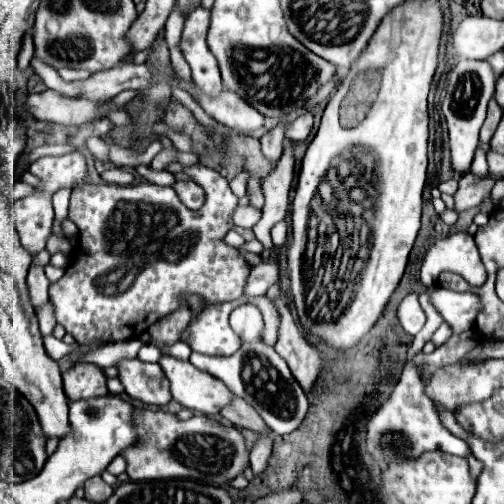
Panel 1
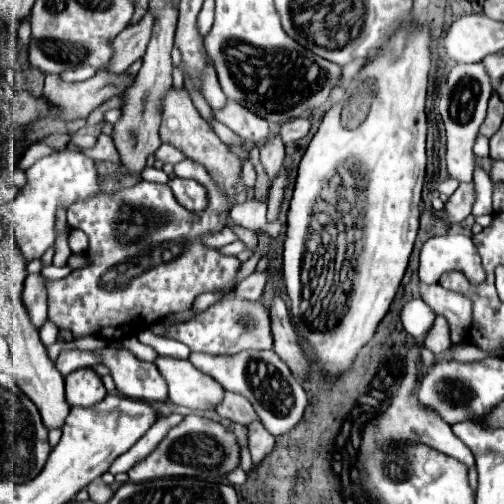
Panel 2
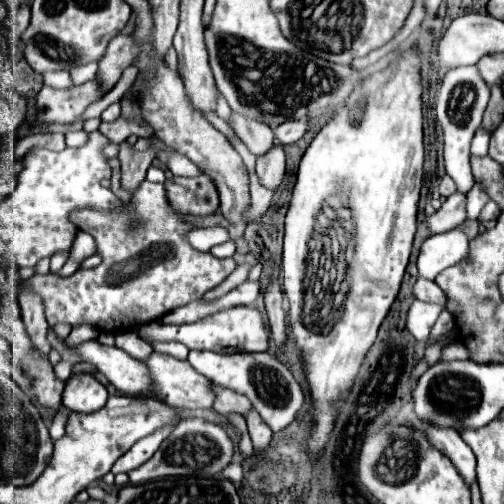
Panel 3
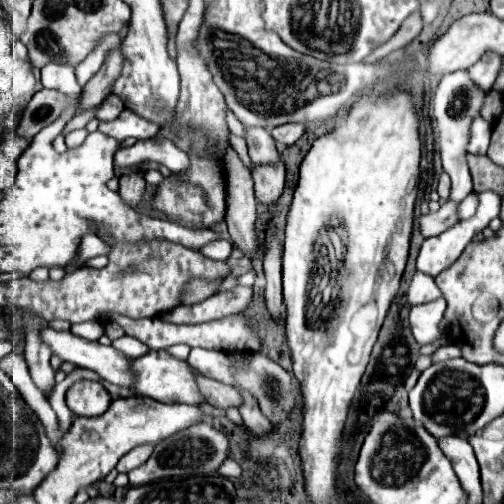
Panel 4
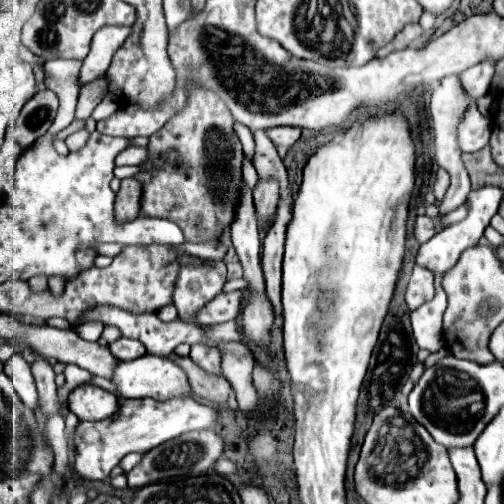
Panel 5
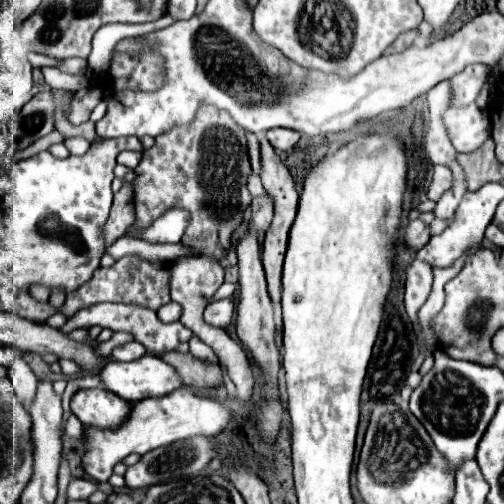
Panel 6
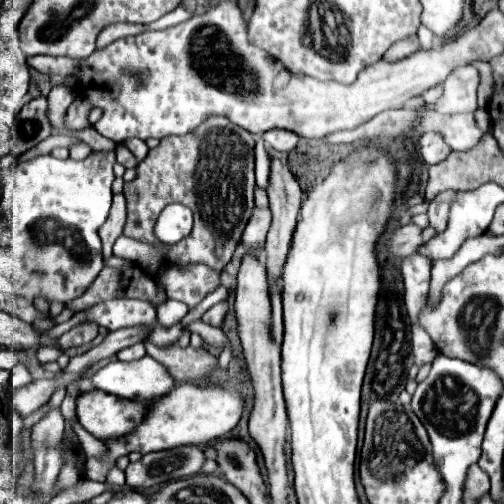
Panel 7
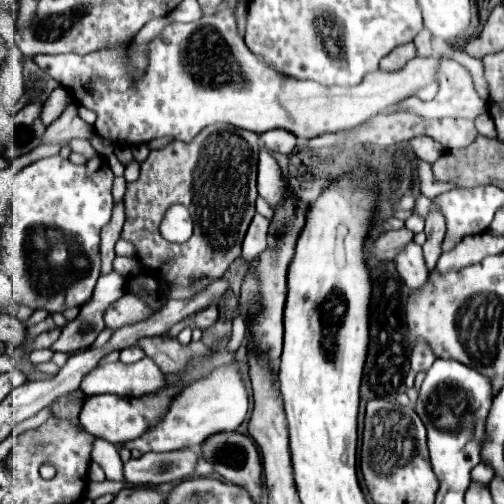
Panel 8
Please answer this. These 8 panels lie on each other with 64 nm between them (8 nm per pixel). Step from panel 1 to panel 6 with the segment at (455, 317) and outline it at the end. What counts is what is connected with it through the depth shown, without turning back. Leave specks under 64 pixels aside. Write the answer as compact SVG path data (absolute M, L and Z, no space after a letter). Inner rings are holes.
M414 260L406 270L406 296L404 296L406 312L412 324L416 324L416 312L426 302L430 290L432 290L432 268L422 260Z

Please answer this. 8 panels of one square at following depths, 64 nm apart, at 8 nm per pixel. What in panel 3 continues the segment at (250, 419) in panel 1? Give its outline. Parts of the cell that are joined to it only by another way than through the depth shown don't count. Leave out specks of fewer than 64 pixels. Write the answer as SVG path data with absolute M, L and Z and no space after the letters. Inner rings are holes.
M214 386L214 392L216 392L216 402L214 402L214 410L222 416L228 416L228 414L240 414L240 416L246 416L250 410L252 410L252 404L246 396L238 394L238 392L232 392L228 388L222 388L222 386Z

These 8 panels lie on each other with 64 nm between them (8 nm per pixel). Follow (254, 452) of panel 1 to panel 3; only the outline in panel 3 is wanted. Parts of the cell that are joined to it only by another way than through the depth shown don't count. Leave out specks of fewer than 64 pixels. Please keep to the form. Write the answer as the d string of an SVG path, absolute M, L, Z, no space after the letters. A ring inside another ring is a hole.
M254 410L246 416L246 422L248 422L248 434L254 444L254 452L264 452L270 446L272 430L264 424L264 420Z

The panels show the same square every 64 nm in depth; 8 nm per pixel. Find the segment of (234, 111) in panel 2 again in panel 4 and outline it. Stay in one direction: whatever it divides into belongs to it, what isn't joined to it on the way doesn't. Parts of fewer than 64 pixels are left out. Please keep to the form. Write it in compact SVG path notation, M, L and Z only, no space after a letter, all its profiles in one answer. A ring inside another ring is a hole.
M244 126L246 130L246 144L248 154L254 164L274 164L278 150L274 146L274 140L266 128L260 126Z

